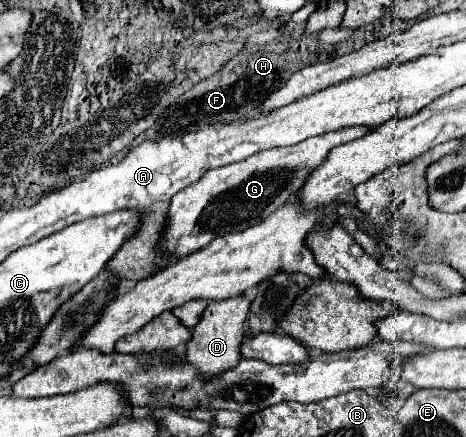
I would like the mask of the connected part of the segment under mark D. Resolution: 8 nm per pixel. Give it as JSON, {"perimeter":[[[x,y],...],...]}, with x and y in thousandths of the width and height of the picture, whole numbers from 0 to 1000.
{"perimeter":[[[521,675],[448,693],[436,730],[414,753],[410,780],[401,785],[401,822],[431,849],[431,858],[440,867],[504,840],[504,831],[517,822],[513,794],[517,794],[517,776],[526,767],[521,735],[530,725],[530,712],[534,712],[534,689]]]}

